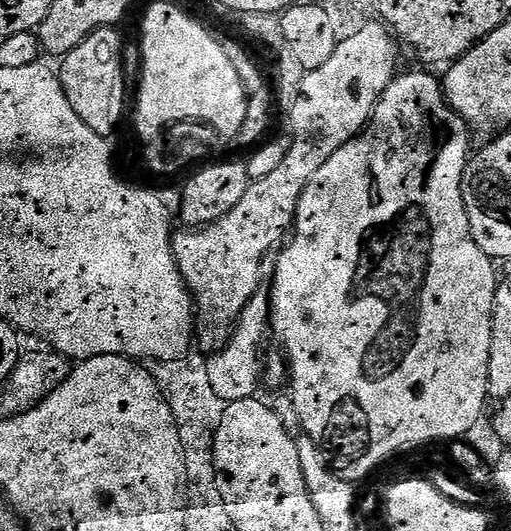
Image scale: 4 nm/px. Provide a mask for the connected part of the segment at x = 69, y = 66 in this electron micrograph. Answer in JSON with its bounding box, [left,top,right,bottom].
[58,27,124,137]

